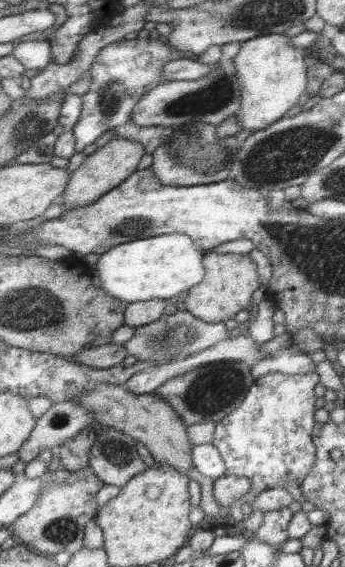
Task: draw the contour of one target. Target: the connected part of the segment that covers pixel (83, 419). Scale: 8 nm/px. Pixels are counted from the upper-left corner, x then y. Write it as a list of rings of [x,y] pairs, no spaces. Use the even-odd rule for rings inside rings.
[[[69,401],[51,402],[48,410],[36,418],[29,436],[19,447],[19,460],[28,463],[46,448],[55,451],[64,440],[82,428],[90,427],[93,421],[93,413],[79,404]]]

